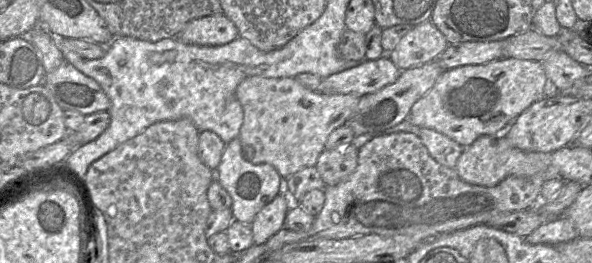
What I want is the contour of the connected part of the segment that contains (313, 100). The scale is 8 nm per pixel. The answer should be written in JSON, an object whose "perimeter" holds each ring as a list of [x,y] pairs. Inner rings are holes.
{"perimeter":[[[261,76],[243,79],[235,94],[244,111],[239,134],[244,158],[253,164],[272,165],[283,179],[301,169],[316,165],[318,157],[325,150],[328,136],[352,116],[361,97],[313,91],[294,77]]]}

